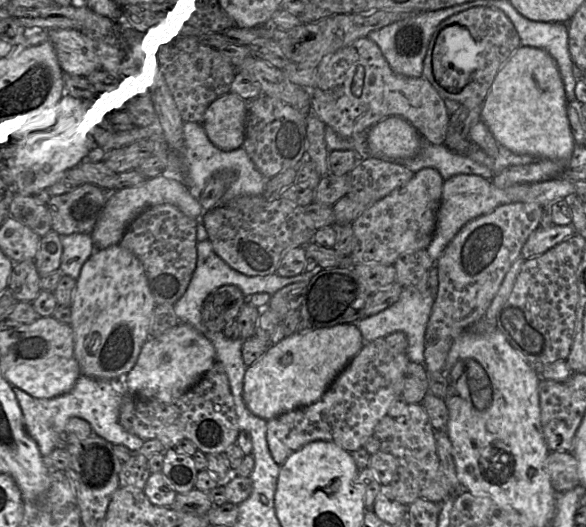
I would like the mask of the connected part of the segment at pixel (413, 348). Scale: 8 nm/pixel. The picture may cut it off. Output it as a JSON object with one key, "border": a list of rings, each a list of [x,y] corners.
{"border":[[[412,286],[403,287],[399,299],[394,304],[377,314],[361,318],[355,325],[361,332],[365,343],[378,338],[385,338],[394,332],[401,331],[405,333],[408,339],[408,347],[405,353],[408,359],[411,362],[424,365],[425,333],[434,300],[435,297],[430,288],[427,292],[421,292]]]}

